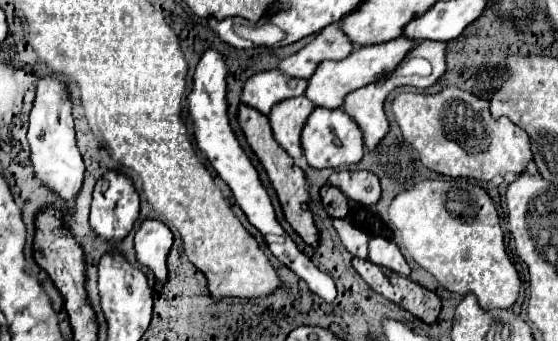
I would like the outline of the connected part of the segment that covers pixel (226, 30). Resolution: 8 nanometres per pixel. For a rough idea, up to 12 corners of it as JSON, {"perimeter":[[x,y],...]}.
{"perimeter":[[209,19],[221,41],[237,47],[235,21]]}

